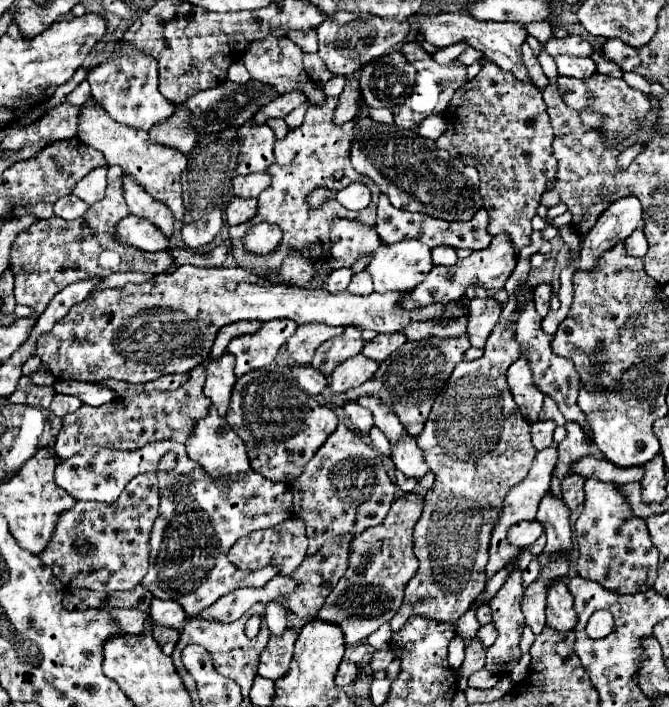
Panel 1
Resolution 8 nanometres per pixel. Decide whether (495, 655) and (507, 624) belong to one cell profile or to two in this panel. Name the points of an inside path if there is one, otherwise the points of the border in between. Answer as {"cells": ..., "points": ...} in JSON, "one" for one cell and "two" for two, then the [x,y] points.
{"cells":"one","points":[[511,640]]}

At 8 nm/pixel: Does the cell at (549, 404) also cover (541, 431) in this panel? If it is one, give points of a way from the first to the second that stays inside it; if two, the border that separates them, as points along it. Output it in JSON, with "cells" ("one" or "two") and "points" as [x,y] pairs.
{"cells":"two","points":[[538,419],[540,419],[541,421],[553,420],[557,425]]}

